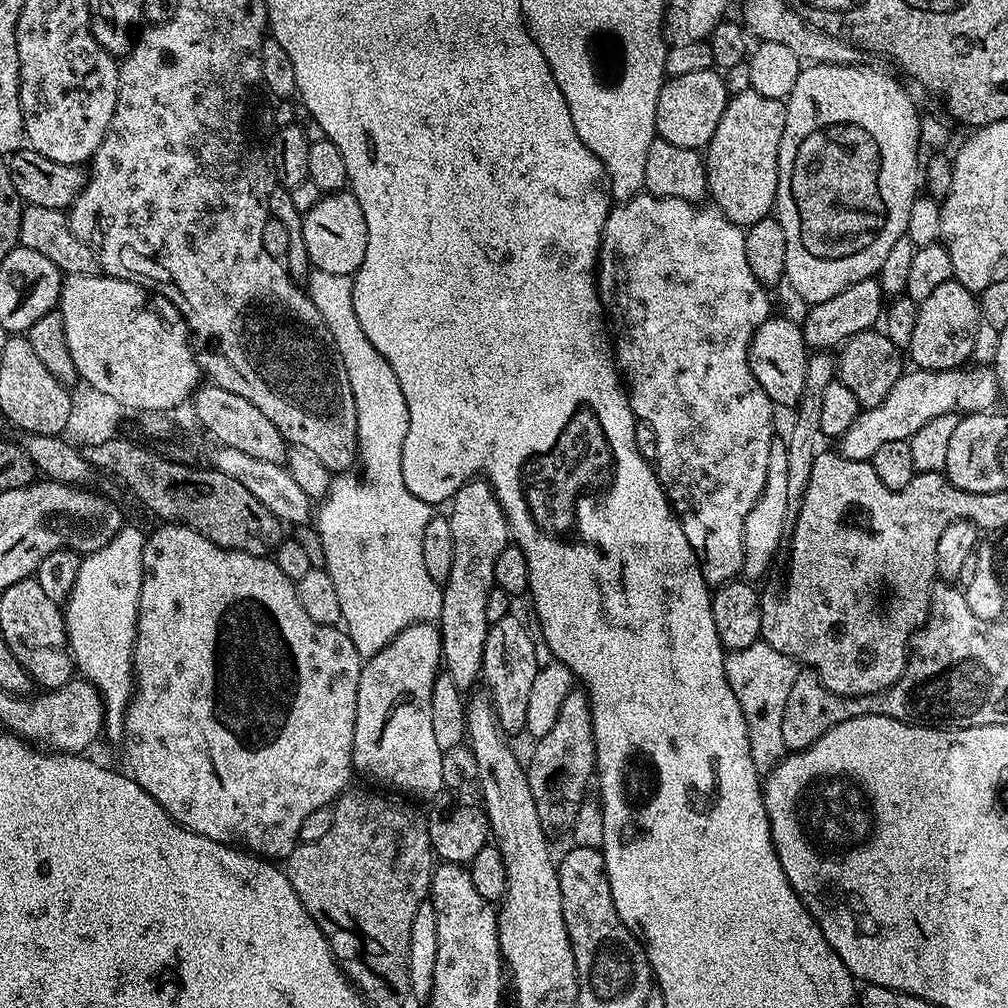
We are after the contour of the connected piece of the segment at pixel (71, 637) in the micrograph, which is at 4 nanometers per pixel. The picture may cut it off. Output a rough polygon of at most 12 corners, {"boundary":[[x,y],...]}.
{"boundary":[[125,526],[80,561],[63,609],[79,675],[119,737],[145,529]]}

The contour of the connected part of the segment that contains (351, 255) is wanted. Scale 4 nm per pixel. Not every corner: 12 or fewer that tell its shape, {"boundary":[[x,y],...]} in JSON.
{"boundary":[[348,190],[303,217],[309,263],[353,275],[365,260],[365,215]]}

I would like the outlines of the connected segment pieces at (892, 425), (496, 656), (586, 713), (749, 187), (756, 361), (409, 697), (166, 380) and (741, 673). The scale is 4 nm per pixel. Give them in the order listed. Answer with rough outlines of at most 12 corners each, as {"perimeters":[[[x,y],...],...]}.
{"perimeters":[[[906,370],[861,411],[838,451],[871,461],[942,415],[991,412],[995,371]],[[510,614],[486,634],[482,684],[508,734],[525,731],[538,661]],[[583,687],[526,760],[549,833],[578,818],[593,779],[592,707]],[[729,99],[706,149],[711,203],[773,211],[785,101]],[[776,314],[758,326],[748,361],[773,405],[795,406],[810,349]],[[411,624],[361,665],[353,769],[443,791],[431,728],[440,631]],[[107,274],[64,276],[77,377],[144,414],[202,373],[184,315]],[[758,639],[724,669],[767,774],[786,755],[782,714],[801,665]]]}

